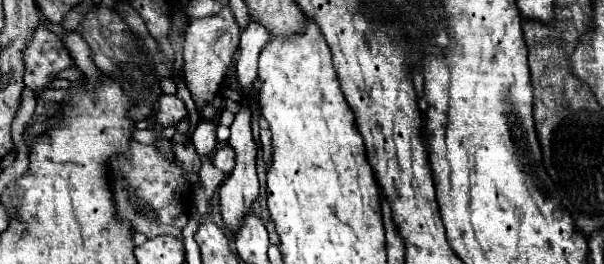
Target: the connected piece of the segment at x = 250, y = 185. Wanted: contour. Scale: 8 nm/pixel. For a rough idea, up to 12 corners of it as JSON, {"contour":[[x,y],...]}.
{"contour":[[250,106],[236,114],[228,144],[236,168],[218,190],[220,216],[234,234],[258,198]]}

